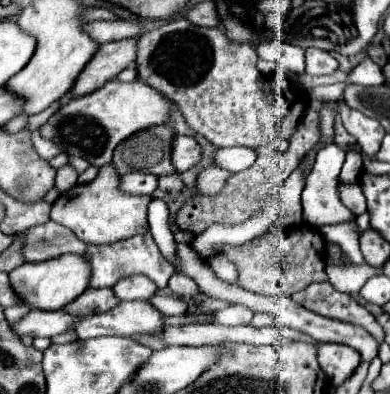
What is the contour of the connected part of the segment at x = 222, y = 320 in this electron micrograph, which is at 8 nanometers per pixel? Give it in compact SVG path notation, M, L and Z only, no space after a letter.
M228 306L224 310L214 312L214 322L216 324L226 324L226 326L240 326L240 324L250 324L254 312L246 310L244 306Z

